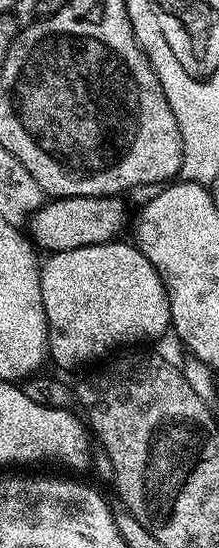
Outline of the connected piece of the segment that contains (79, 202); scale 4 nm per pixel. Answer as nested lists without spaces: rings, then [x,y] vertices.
[[[66,195],[53,197],[27,220],[27,235],[42,252],[56,253],[87,245],[112,243],[125,227],[124,198],[107,195]]]

